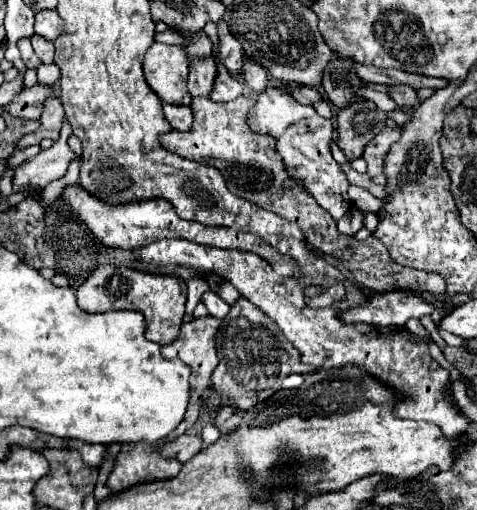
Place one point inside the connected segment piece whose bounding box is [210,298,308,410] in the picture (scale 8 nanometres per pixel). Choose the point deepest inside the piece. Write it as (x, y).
(255, 357)

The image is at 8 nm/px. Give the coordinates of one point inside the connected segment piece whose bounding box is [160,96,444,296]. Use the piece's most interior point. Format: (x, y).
(219, 137)

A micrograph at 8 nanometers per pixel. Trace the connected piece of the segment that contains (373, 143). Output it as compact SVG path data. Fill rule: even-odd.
M384 128L376 138L372 138L366 148L362 158L368 164L368 176L374 178L382 172L382 162L384 162L384 152L388 152L390 144L400 138L400 128Z

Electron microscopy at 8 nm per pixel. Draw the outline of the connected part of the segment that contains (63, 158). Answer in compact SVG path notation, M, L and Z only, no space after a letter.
M64 120L60 138L48 150L40 150L38 156L14 168L12 194L6 198L8 206L16 206L24 198L28 198L28 190L42 190L52 180L62 178L66 174L66 168L74 158L74 152L66 144L68 136L70 136L70 124Z

